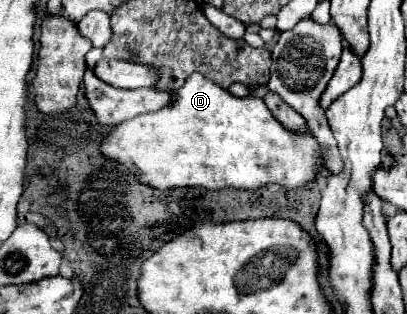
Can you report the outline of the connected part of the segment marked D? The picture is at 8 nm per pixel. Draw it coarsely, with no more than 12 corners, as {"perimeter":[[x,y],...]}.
{"perimeter":[[191,73],[101,153],[155,189],[287,189],[321,145]]}

